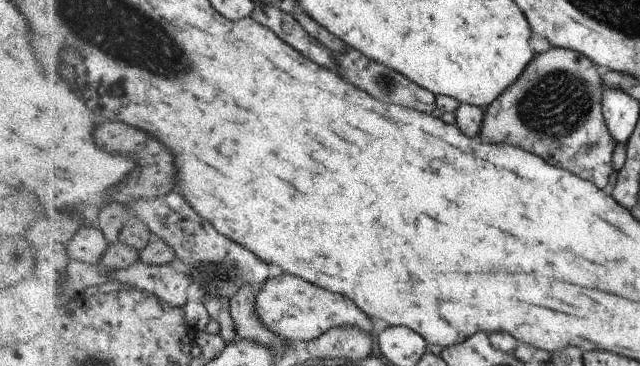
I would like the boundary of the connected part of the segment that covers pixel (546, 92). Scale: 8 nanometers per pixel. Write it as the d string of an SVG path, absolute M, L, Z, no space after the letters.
M566 48L537 53L522 76L493 104L484 108L479 134L483 142L507 142L535 150L547 162L573 170L583 180L605 188L613 174L615 140L602 111L602 70L590 58Z

